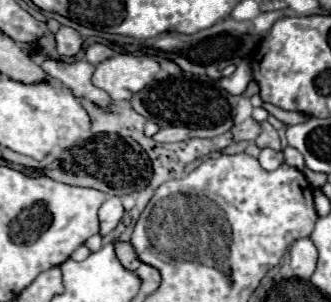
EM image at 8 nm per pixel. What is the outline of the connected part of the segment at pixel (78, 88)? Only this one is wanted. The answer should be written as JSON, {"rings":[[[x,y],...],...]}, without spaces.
{"rings":[[[43,61],[41,65],[53,79],[61,81],[63,85],[67,85],[75,95],[85,97],[101,107],[107,107],[111,103],[111,99],[107,97],[107,93],[103,93],[99,87],[95,87],[91,83],[91,75],[93,75],[93,65],[89,61]]]}

